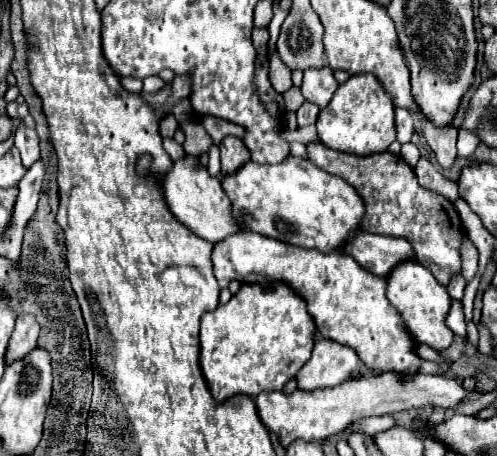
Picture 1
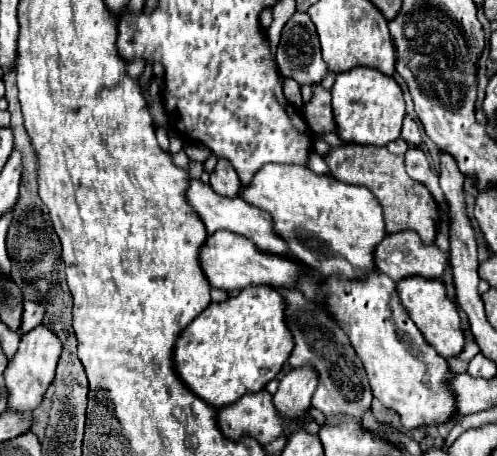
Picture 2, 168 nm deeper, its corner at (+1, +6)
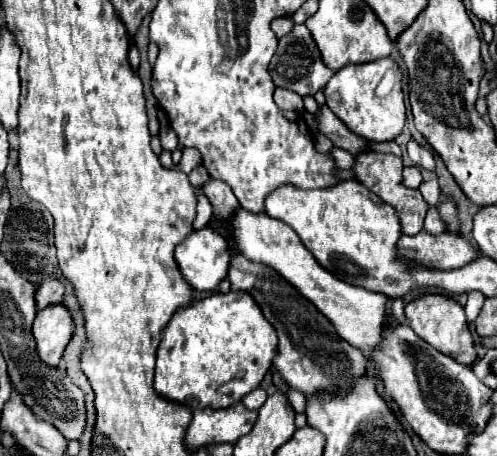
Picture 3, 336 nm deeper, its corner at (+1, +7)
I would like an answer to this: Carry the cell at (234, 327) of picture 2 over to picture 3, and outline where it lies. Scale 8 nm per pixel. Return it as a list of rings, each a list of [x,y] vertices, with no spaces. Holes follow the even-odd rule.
[[[244,291],[214,293],[194,301],[186,309],[178,309],[162,333],[162,341],[156,355],[156,377],[154,389],[160,397],[174,403],[190,405],[192,409],[224,409],[238,403],[246,393],[256,389],[262,377],[268,373],[276,355],[278,337],[274,327],[264,319],[260,307]]]

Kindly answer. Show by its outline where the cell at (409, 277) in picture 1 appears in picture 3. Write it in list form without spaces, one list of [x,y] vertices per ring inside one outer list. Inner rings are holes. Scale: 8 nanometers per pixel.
[[[422,295],[414,299],[412,303],[408,303],[404,311],[406,311],[408,325],[414,329],[414,333],[426,343],[430,343],[434,349],[438,349],[444,355],[450,355],[454,361],[468,367],[476,361],[478,353],[474,347],[474,337],[468,329],[466,313],[454,299],[444,297],[444,295]]]

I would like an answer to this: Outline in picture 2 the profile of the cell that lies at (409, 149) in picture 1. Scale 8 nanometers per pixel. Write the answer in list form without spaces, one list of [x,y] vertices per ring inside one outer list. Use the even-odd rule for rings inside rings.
[[[410,146],[404,154],[404,164],[406,164],[406,172],[410,178],[426,184],[426,188],[432,192],[432,196],[435,201],[440,204],[440,208],[446,212],[448,216],[448,202],[440,188],[439,178],[436,174],[432,174],[430,166],[428,166],[428,160],[426,160],[426,154],[422,148],[416,148],[416,146]]]

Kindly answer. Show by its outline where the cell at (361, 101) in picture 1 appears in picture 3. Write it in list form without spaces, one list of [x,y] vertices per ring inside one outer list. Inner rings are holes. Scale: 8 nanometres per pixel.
[[[386,57],[362,65],[346,65],[324,87],[326,105],[330,111],[356,135],[368,141],[392,141],[402,133],[406,123],[406,107],[402,97],[402,71],[400,65]]]

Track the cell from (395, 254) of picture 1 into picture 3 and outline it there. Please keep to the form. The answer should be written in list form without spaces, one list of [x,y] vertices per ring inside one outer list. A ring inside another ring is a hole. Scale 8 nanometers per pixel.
[[[420,231],[412,237],[402,235],[398,241],[398,253],[408,261],[444,271],[468,265],[480,255],[480,251],[476,251],[472,243],[458,233],[430,235],[426,231]]]

